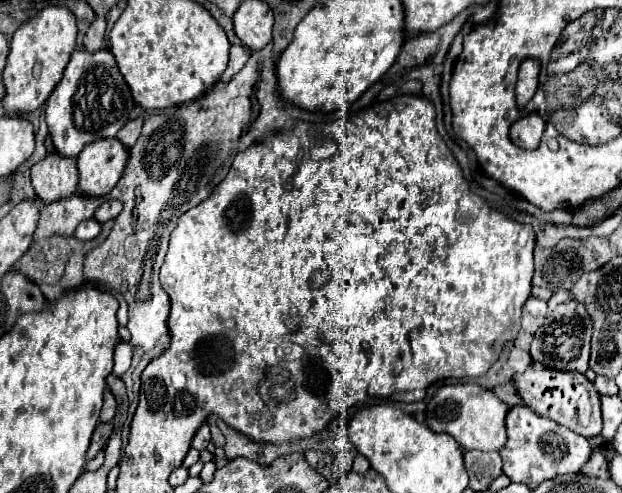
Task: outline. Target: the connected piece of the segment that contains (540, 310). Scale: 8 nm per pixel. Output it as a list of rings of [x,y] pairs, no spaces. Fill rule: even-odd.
[[[529,297],[526,301],[526,309],[535,317],[544,317],[548,312],[547,301],[538,297]]]

